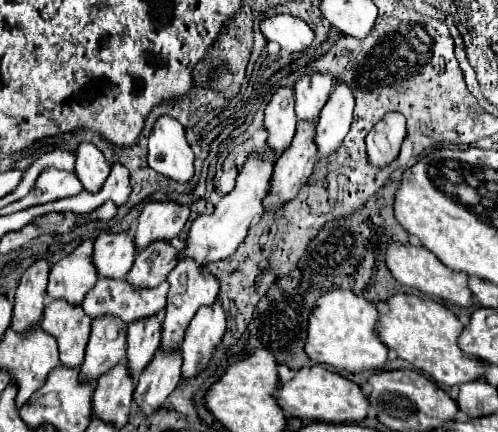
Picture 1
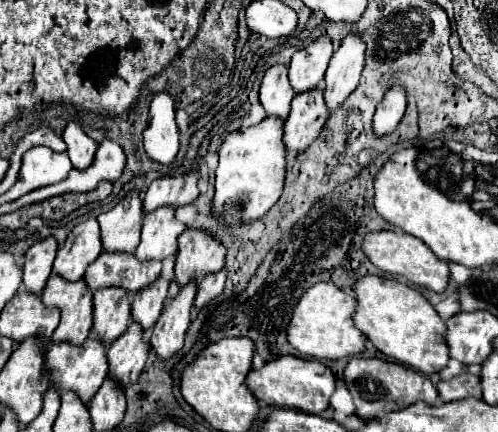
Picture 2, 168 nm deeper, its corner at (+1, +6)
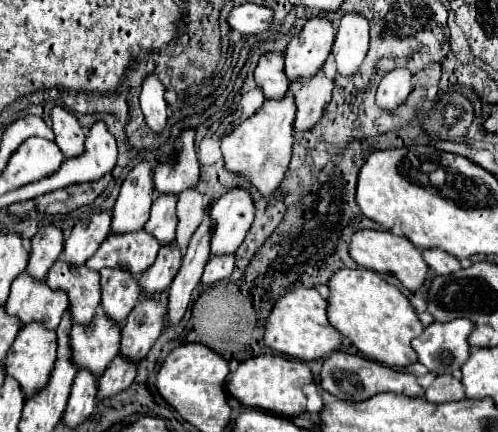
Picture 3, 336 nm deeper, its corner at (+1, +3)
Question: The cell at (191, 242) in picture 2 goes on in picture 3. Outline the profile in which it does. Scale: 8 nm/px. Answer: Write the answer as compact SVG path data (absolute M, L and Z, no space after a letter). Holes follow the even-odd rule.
M233 189L211 207L211 255L233 255L243 243L255 215L247 191Z

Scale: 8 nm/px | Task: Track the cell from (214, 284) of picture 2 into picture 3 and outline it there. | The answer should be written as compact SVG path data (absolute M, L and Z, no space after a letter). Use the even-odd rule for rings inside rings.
M233 255L211 257L209 263L205 265L205 273L201 277L201 285L209 287L209 285L213 285L217 281L227 279L233 273L233 267L235 267L235 257Z

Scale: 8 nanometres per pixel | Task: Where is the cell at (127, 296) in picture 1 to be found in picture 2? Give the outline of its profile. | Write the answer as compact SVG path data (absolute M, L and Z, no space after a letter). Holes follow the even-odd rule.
M101 252L85 272L87 286L95 292L105 286L121 286L127 292L139 292L149 286L161 274L161 262L139 262L133 254L123 252Z

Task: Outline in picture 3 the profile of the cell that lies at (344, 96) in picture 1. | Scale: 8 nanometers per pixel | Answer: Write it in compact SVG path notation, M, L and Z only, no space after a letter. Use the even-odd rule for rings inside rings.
M347 13L339 21L337 37L333 43L333 55L337 61L337 73L351 77L359 71L369 49L369 23L359 13Z

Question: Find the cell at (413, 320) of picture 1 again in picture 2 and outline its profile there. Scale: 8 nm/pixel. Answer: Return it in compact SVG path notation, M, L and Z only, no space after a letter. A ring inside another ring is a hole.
M363 276L355 282L353 292L357 298L353 322L381 354L423 374L433 374L447 366L449 352L443 342L445 322L423 294L387 276Z

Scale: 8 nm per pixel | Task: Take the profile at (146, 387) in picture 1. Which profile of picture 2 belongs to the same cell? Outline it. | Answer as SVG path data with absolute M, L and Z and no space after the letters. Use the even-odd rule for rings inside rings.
M191 282L191 286L181 288L177 296L169 302L169 306L161 312L159 322L153 326L149 342L159 358L169 358L183 348L185 330L191 322L189 314L195 300L195 292L197 292L195 282Z

